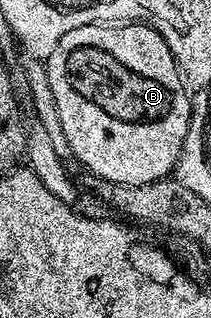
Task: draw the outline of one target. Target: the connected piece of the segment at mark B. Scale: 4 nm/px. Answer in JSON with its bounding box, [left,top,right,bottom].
[45,25,191,185]

